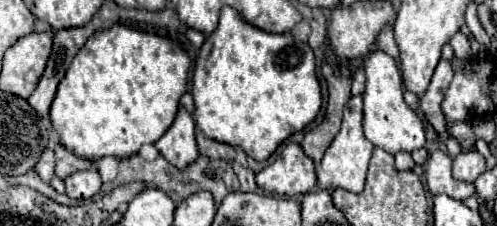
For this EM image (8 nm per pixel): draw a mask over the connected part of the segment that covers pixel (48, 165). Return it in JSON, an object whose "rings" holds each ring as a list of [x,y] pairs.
{"rings":[[[46,148],[36,164],[36,170],[40,174],[40,178],[44,182],[50,182],[50,178],[54,176],[54,164],[56,164],[56,158],[54,158],[54,150],[52,148]]]}

